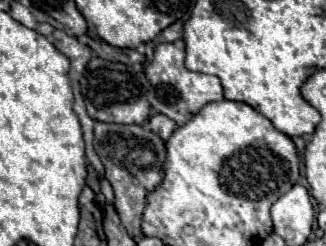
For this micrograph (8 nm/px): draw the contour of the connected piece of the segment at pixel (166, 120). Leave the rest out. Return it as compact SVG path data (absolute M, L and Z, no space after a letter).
M156 113L156 115L150 117L150 129L152 129L154 133L158 133L162 139L168 139L168 137L174 133L176 123L174 123L170 117L164 117L164 115Z

